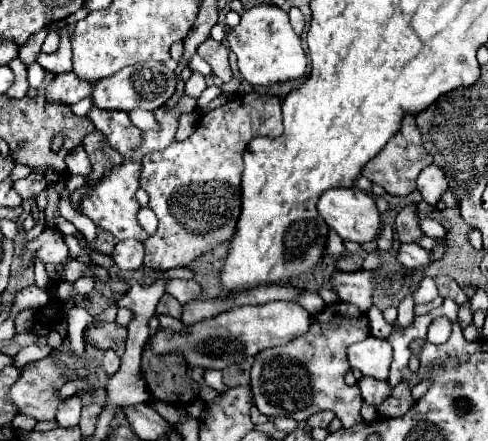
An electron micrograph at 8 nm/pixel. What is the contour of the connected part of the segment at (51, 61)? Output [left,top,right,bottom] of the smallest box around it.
[37,23,72,74]

